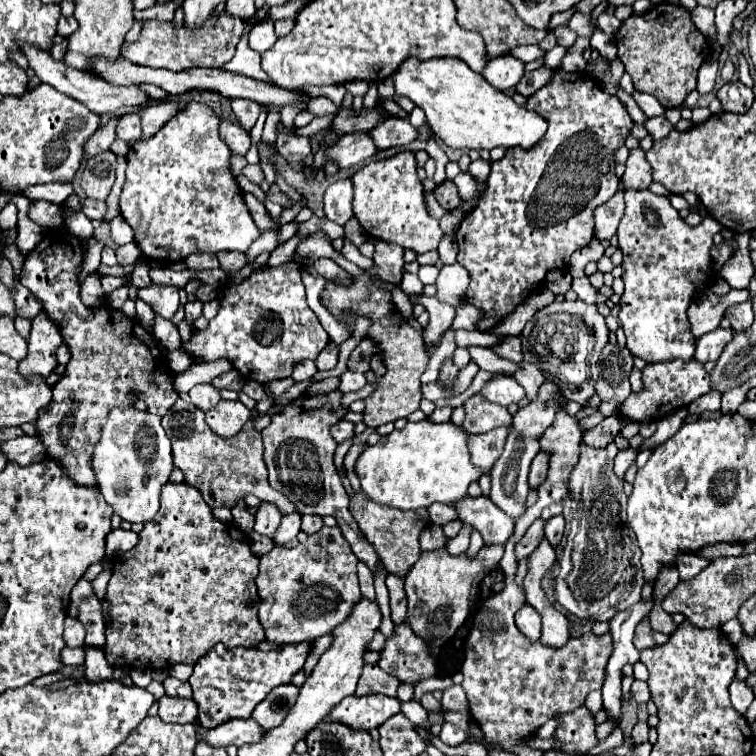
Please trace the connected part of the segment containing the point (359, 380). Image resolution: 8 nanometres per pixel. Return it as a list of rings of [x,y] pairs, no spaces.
[[[346,371],[340,377],[340,391],[348,393],[348,391],[358,391],[366,385],[366,375],[364,373],[354,373],[354,371]]]

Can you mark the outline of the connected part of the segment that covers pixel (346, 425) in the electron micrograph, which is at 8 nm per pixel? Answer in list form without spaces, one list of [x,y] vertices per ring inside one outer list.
[[[340,421],[338,425],[332,427],[332,437],[334,437],[338,443],[344,443],[346,439],[354,437],[354,423],[350,423],[350,421]]]

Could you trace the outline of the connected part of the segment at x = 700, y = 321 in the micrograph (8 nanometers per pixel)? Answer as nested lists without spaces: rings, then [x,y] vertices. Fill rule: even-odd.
[[[732,289],[724,297],[716,297],[712,291],[702,291],[700,295],[696,295],[692,307],[688,309],[688,319],[692,323],[694,337],[714,331],[720,325],[726,307],[748,299],[750,299],[750,289]]]

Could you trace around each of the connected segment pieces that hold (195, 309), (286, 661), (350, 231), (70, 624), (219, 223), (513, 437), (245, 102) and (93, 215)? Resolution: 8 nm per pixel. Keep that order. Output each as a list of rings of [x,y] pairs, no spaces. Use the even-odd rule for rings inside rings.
[[[192,301],[192,303],[186,303],[184,309],[186,309],[186,323],[192,327],[192,331],[196,331],[194,329],[194,321],[202,315],[202,303],[200,301]]]
[[[222,643],[212,647],[204,659],[198,659],[194,673],[190,675],[190,685],[194,691],[194,701],[198,705],[198,719],[204,727],[216,727],[228,719],[248,719],[254,707],[278,685],[290,683],[292,677],[304,667],[310,653],[310,643],[282,645],[268,653],[248,647],[228,649]]]
[[[353,216],[344,226],[344,236],[357,248],[366,241],[367,236],[362,230],[358,220]]]
[[[66,617],[66,629],[64,629],[64,641],[68,647],[82,647],[84,645],[84,627],[78,619]]]
[[[192,101],[152,139],[138,139],[128,149],[120,215],[134,229],[134,241],[150,261],[176,263],[194,253],[246,253],[260,237],[230,171],[232,151],[220,139],[220,123],[222,117],[206,103]]]
[[[546,381],[540,387],[540,393],[534,401],[530,401],[528,407],[520,409],[514,415],[514,429],[508,433],[508,441],[504,447],[504,453],[500,455],[500,459],[494,463],[490,477],[492,477],[492,491],[490,491],[490,499],[494,505],[498,505],[508,517],[512,517],[514,521],[520,519],[526,513],[526,495],[530,491],[528,487],[528,467],[530,461],[536,457],[536,453],[540,451],[538,445],[538,435],[550,427],[554,423],[554,415],[558,409],[560,401],[554,401],[554,393],[558,391],[558,385],[552,381]]]
[[[232,99],[232,113],[244,129],[252,129],[260,115],[260,105],[252,99]]]
[[[86,199],[84,203],[84,209],[88,219],[104,219],[106,215],[106,203],[104,201],[92,201],[92,199]]]

